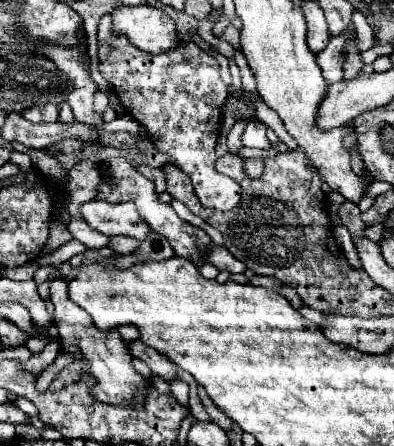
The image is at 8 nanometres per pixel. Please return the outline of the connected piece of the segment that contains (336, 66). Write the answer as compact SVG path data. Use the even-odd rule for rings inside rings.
M352 26L344 28L340 36L332 36L328 46L316 54L316 62L322 68L322 74L328 84L340 82L344 78L344 50L348 40L354 38L356 38L356 30Z

